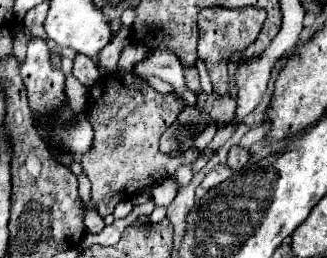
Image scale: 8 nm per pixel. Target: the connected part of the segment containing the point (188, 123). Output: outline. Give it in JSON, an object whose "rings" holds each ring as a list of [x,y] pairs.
{"rings":[[[186,106],[176,122],[160,138],[160,150],[168,156],[180,156],[194,146],[194,138],[208,126],[206,112],[200,112],[198,106]]]}

